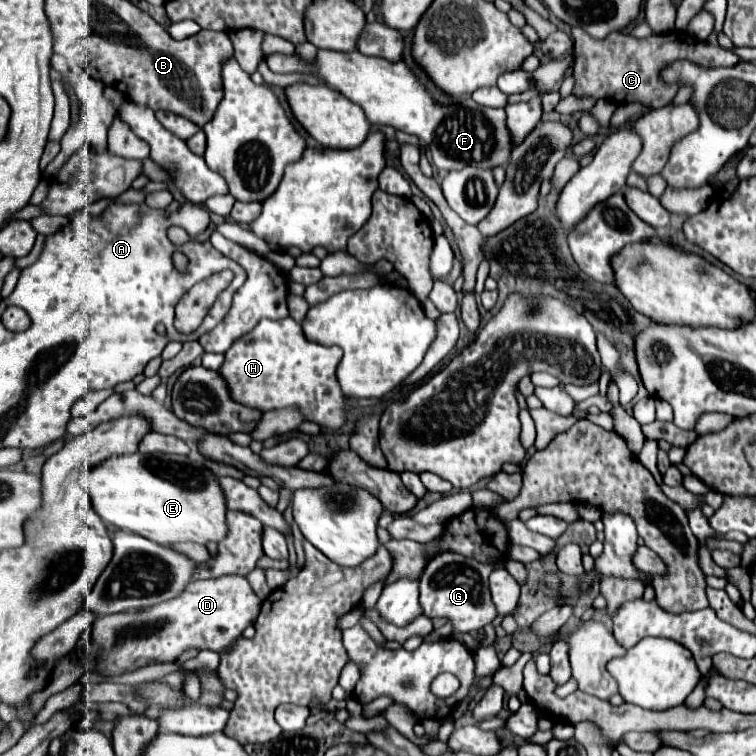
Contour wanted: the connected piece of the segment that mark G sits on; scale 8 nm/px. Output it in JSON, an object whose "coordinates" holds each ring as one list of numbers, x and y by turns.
{"coordinates":[[456,553,436,555,420,577,420,605,424,607,426,617,448,619,452,623,452,633,456,635,466,635,490,625,498,617,498,611,490,597,488,575,498,567,504,567,504,561,486,565]]}

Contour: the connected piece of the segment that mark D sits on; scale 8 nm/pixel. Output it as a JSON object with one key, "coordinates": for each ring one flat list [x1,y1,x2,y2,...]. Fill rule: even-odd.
{"coordinates":[[222,575,216,579,200,579,190,583,184,593,168,603,160,603,136,613,116,613,100,617,92,625,94,645,100,649,98,673,116,677,144,665,174,663,188,649,228,653,242,631,258,617,262,601,256,597,248,581,240,575]]}

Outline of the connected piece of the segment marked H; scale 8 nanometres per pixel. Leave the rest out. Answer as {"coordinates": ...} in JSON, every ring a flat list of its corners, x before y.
{"coordinates":[[292,317,282,321,262,319,224,353,224,365,218,373,228,383,230,397,240,405,264,413,272,409,298,407,306,421,314,421,316,425,328,429,340,429,346,425,350,409,368,409,374,405,372,399,352,397,352,401,348,401,342,393,336,379,340,359,342,351,338,347,324,347,308,341,302,327]]}

